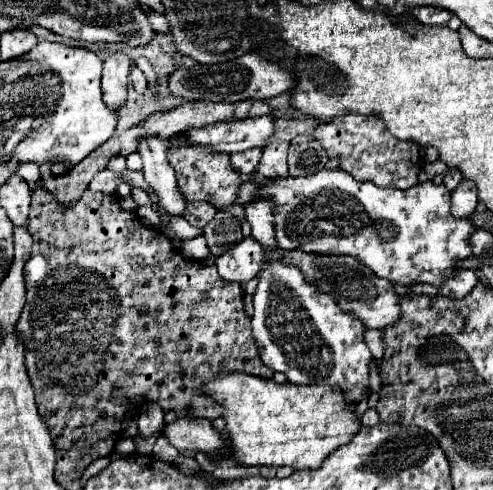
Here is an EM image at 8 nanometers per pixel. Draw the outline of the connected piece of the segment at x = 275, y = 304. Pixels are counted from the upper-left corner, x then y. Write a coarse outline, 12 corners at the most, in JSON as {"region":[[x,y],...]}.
{"region":[[271,263],[251,329],[299,385],[369,387],[365,325],[297,267]]}

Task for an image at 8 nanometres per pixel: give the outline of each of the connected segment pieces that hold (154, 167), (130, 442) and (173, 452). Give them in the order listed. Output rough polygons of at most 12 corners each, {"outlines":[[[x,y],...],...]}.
{"outlines":[[[145,137],[137,151],[143,175],[159,207],[183,215],[167,143]],[[123,437],[115,453],[131,455],[137,449],[135,437]],[[161,433],[153,445],[153,455],[173,463],[179,451]]]}

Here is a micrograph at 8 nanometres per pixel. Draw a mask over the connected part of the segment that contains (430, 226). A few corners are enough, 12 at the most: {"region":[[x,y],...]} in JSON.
{"region":[[273,179],[279,247],[439,285],[471,255],[445,185]]}

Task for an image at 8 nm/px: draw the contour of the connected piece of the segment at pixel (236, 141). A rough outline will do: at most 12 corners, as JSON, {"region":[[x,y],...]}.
{"region":[[261,115],[185,131],[219,153],[261,147],[275,133],[275,117]]}

